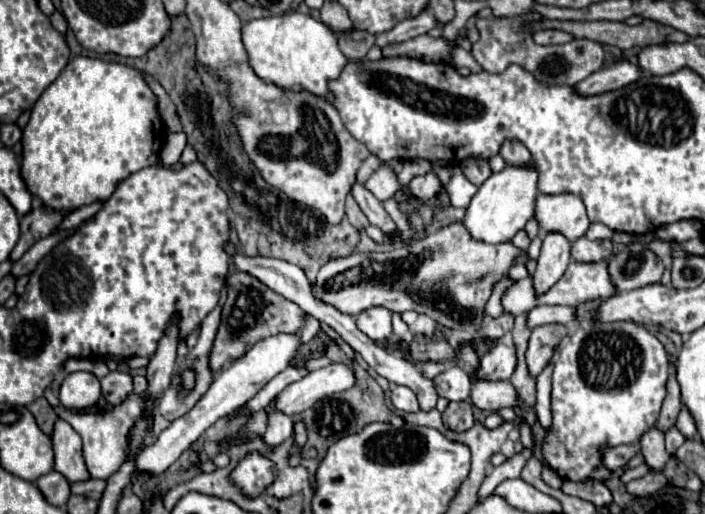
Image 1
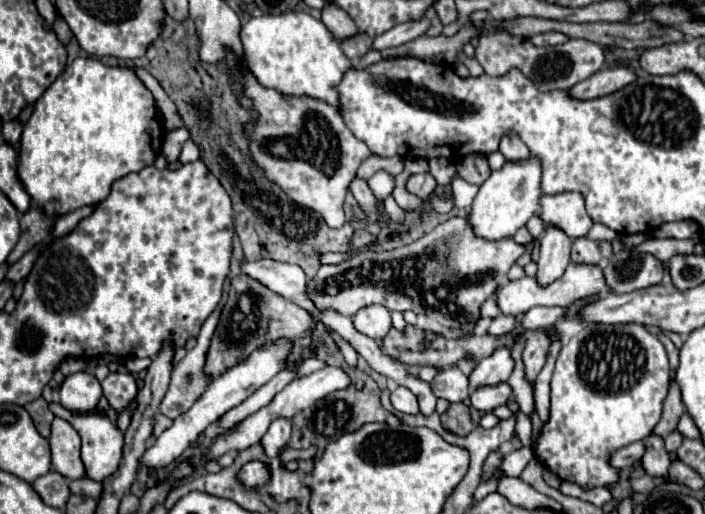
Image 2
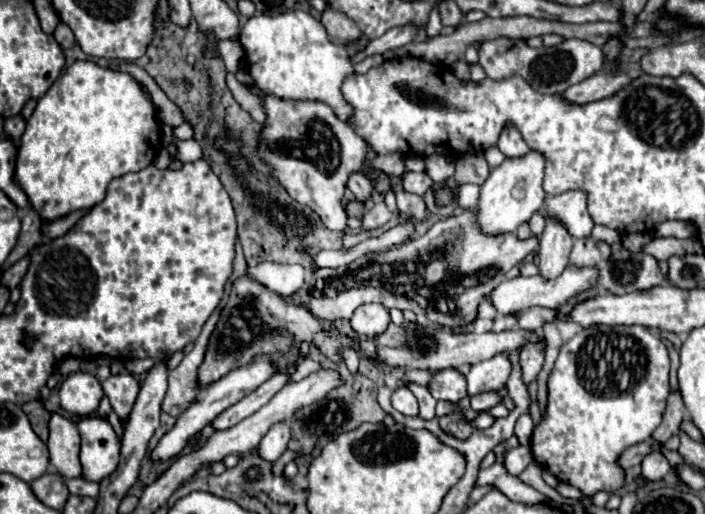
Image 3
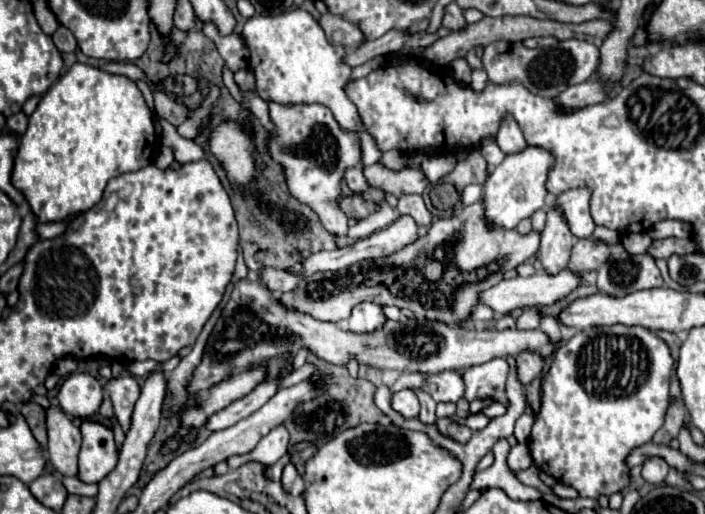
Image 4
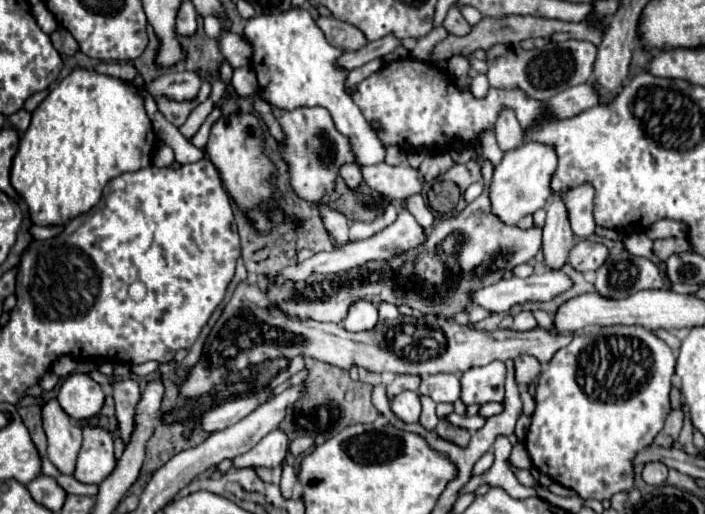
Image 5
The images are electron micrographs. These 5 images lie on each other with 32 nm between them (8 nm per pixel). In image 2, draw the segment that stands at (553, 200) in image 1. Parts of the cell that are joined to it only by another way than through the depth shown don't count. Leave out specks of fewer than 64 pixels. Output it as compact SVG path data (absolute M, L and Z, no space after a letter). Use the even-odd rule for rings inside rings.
M564 192L556 196L544 194L540 198L538 216L544 222L544 228L560 228L570 240L586 236L592 226L584 208L584 198L578 192Z

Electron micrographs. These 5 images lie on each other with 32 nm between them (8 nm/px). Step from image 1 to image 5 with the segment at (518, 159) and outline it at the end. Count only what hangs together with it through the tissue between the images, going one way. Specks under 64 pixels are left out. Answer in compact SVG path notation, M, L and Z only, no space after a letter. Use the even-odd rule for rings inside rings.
M502 112L500 120L496 122L496 140L502 152L516 150L524 144L524 134L522 128L514 116L514 112Z

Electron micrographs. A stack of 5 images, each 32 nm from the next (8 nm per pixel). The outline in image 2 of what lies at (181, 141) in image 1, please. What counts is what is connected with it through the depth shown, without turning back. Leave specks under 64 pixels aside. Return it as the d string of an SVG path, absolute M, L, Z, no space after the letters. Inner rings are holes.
M180 128L180 130L174 130L174 132L168 132L166 136L166 142L162 146L162 156L166 158L168 164L176 162L180 152L182 152L182 144L190 138L190 132L186 128Z

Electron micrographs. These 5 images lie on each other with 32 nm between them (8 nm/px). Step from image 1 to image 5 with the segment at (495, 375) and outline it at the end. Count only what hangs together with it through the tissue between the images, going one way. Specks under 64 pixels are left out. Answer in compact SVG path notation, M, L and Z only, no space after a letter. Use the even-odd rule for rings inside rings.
M494 360L486 366L470 368L462 374L462 400L466 406L470 404L486 404L486 402L504 402L504 378L506 364Z

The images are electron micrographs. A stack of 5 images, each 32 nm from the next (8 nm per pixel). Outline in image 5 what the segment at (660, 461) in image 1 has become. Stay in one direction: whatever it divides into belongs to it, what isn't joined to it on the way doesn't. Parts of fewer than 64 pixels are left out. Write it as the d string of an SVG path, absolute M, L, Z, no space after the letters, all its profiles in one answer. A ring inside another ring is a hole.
M648 462L648 464L644 466L644 470L642 470L644 482L654 484L654 486L664 484L666 476L668 476L668 468L666 468L662 462Z

